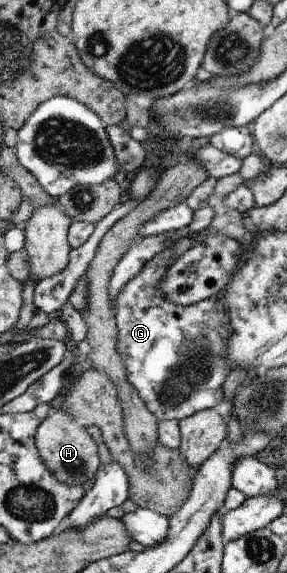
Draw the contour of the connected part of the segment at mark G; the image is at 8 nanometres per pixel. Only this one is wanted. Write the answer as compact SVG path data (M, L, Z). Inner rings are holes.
M173 247L163 249L155 255L137 273L130 278L121 292L115 297L117 321L117 350L123 359L127 378L137 389L147 408L162 420L184 420L196 412L216 407L222 403L224 394L222 384L229 374L230 360L226 357L231 330L231 317L226 304L218 298L210 298L198 303L184 306L175 304L172 300L163 299L159 284L167 274L167 269L174 263Z

